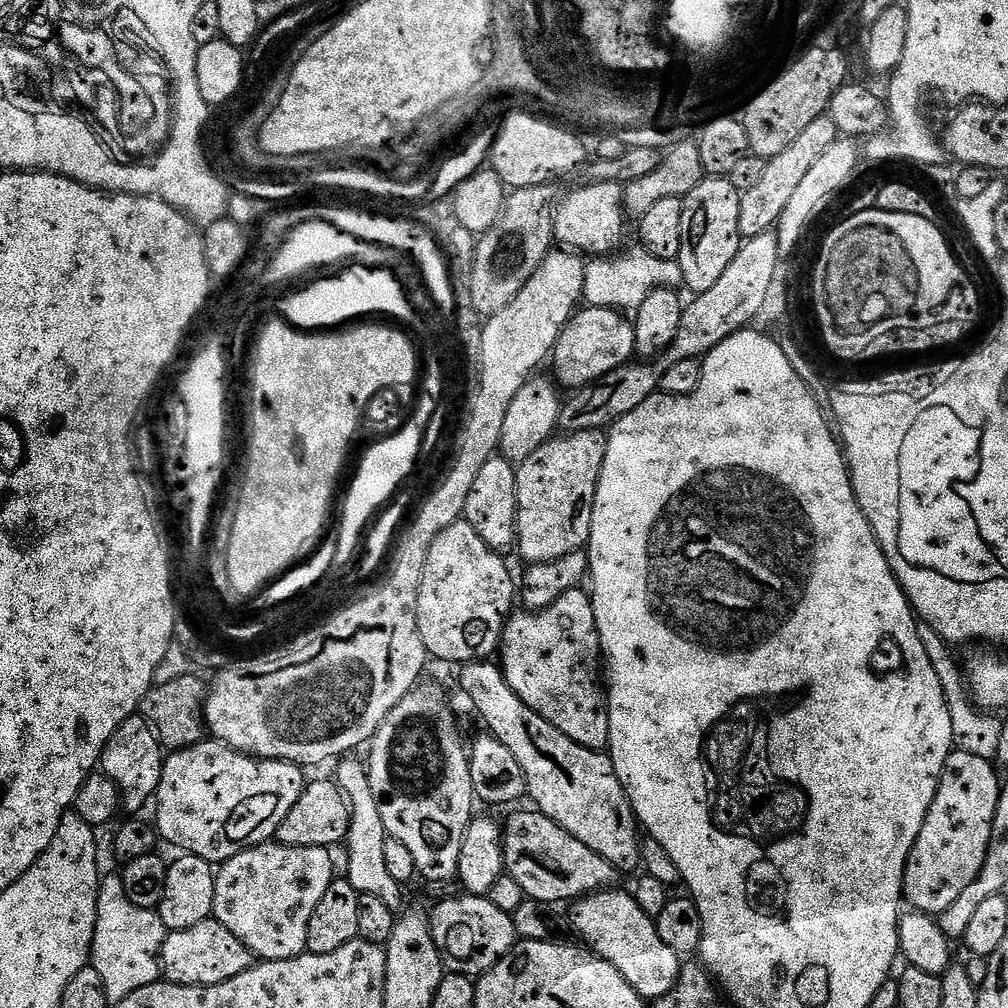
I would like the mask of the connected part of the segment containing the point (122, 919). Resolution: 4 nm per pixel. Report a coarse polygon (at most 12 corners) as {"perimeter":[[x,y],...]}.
{"perimeter":[[101,879],[90,967],[109,1005],[161,979],[159,911]]}

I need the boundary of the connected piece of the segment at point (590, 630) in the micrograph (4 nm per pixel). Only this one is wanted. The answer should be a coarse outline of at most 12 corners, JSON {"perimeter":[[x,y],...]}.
{"perimeter":[[571,588],[504,625],[508,685],[566,738],[606,694],[592,597]]}

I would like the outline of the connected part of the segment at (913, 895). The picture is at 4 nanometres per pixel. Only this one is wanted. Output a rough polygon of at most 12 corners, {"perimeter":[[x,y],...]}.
{"perimeter":[[946,758],[903,899],[939,917],[978,878],[1002,787],[992,760]]}

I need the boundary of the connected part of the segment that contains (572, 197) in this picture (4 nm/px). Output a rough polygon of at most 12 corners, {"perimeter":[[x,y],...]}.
{"perimeter":[[585,183],[557,203],[557,245],[604,258],[624,240],[626,192]]}

